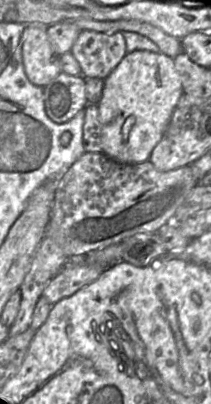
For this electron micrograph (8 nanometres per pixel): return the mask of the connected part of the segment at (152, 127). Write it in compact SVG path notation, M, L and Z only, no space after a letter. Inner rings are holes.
M147 50L127 53L104 79L102 96L97 104L102 126L102 152L122 164L149 161L183 93L174 58Z

